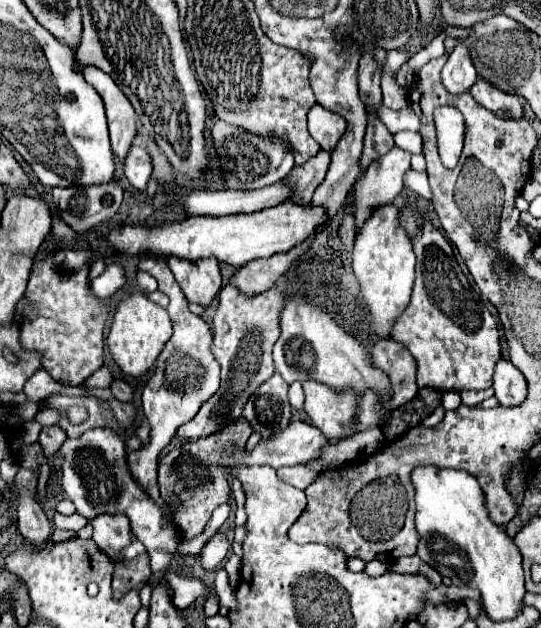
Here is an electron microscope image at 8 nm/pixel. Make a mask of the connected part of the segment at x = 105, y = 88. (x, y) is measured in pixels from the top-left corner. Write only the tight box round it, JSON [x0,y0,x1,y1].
[85,66,137,162]

